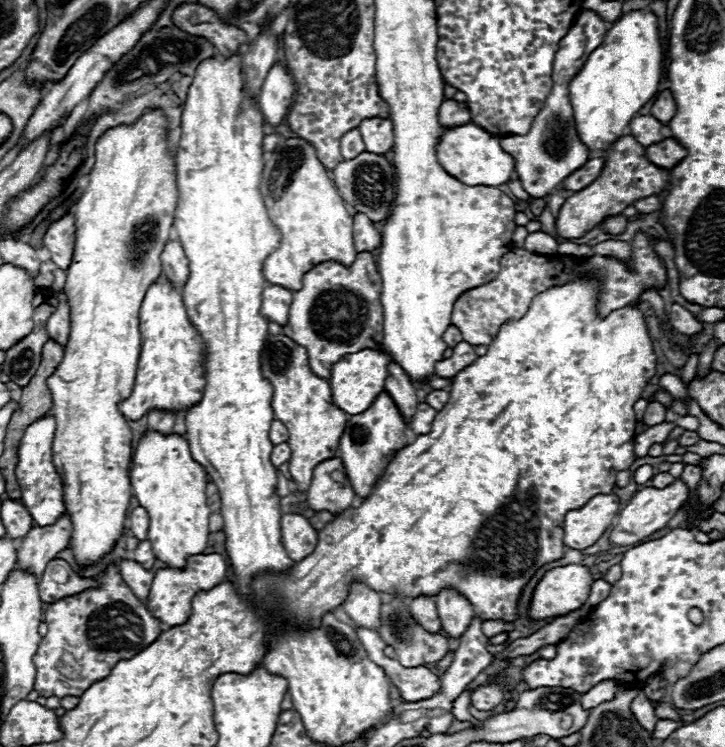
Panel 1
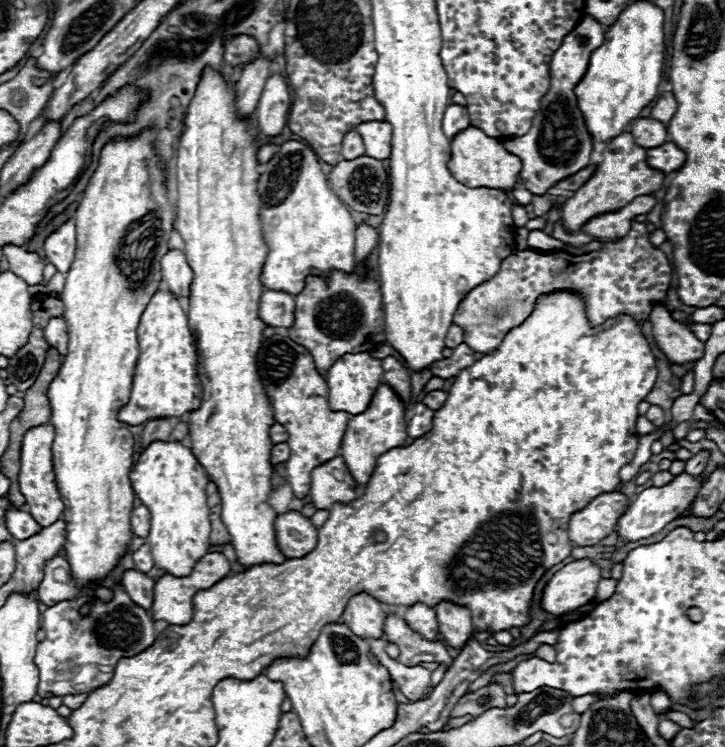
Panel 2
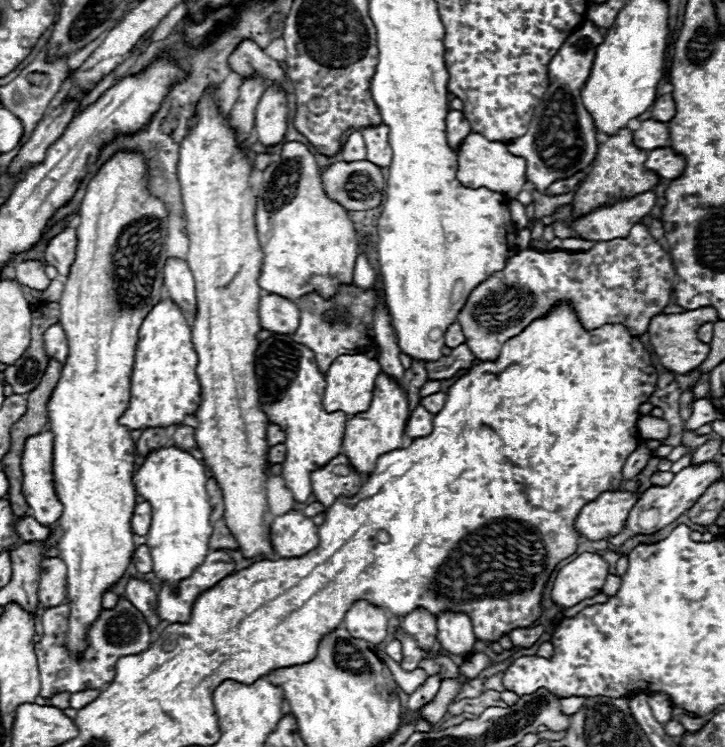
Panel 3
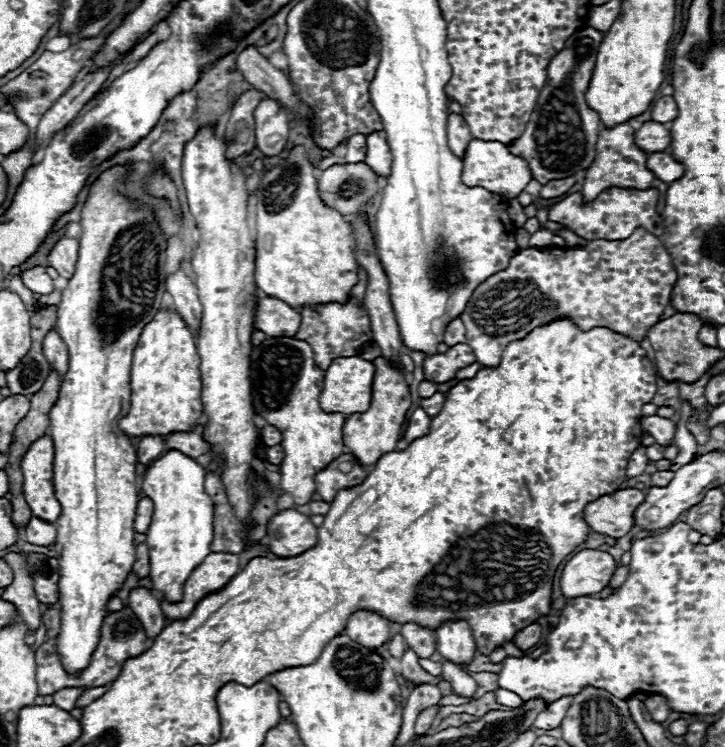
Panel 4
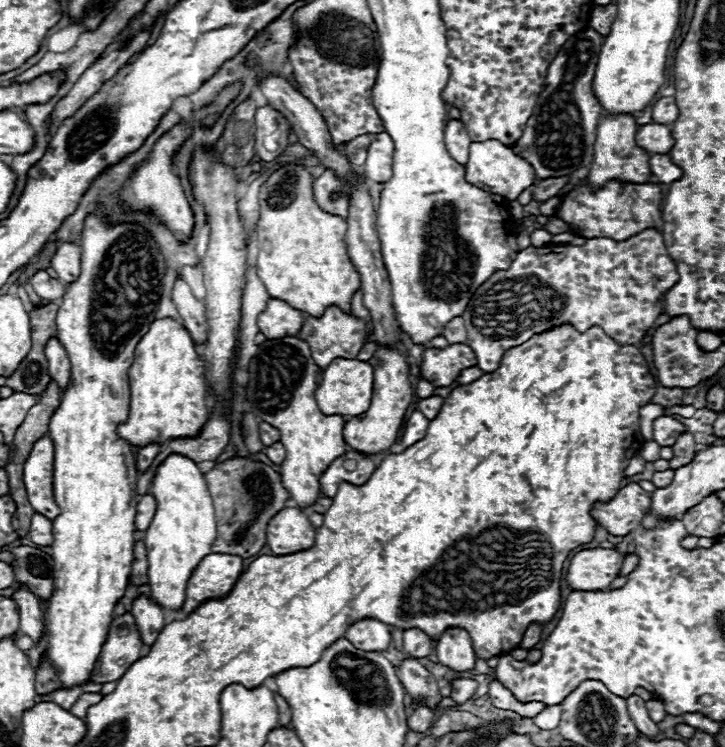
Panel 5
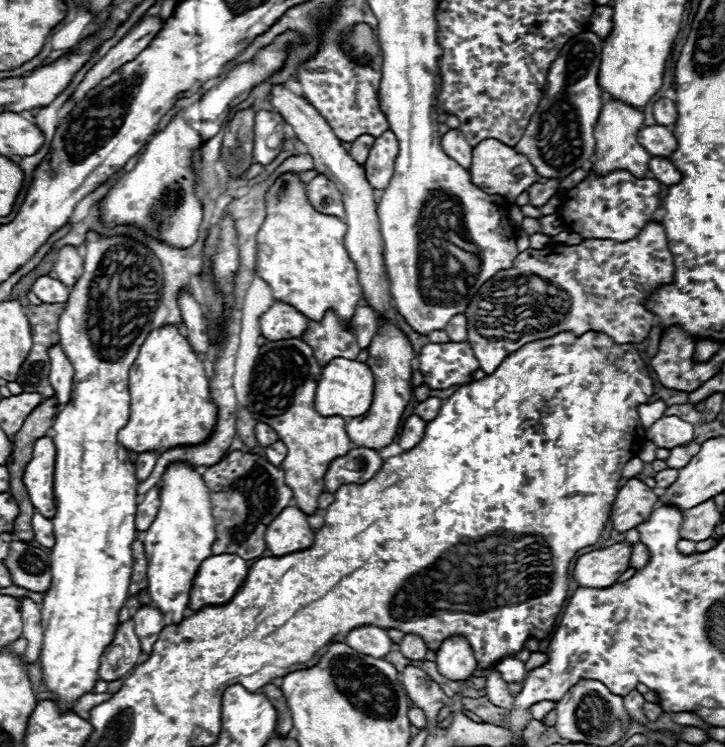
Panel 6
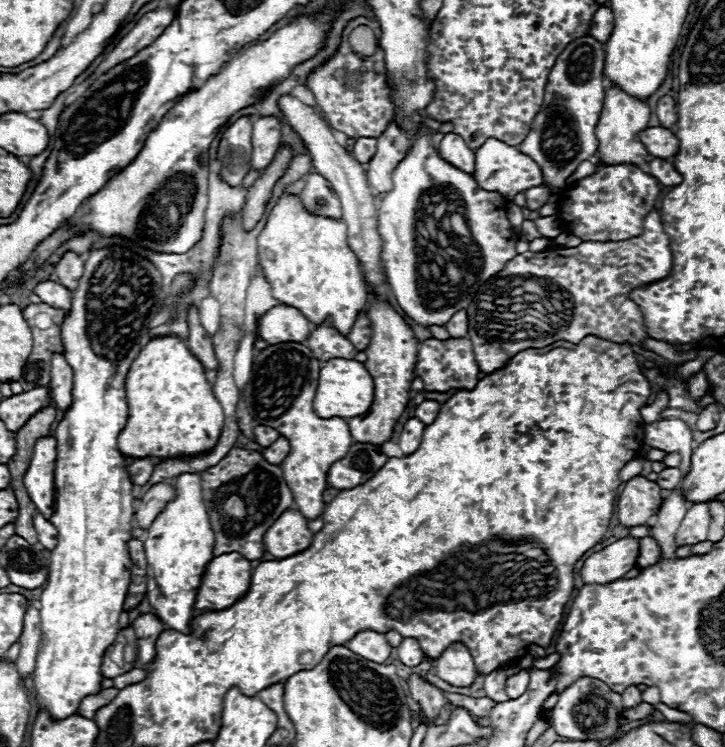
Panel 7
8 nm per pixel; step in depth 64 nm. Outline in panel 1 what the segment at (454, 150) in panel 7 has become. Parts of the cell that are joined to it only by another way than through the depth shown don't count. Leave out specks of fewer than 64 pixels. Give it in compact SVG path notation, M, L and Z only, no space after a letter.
M446 98L438 110L438 122L442 126L456 126L456 124L470 122L470 112L466 102L456 102L452 98Z

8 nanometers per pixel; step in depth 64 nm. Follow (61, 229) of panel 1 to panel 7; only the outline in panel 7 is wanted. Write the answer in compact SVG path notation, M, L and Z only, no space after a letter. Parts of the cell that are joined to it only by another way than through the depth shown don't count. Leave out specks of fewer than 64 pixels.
M72 250L64 252L64 256L60 258L60 262L54 268L60 284L62 286L68 286L68 290L74 290L78 286L78 280L82 276L82 270L84 270L84 258L78 256Z

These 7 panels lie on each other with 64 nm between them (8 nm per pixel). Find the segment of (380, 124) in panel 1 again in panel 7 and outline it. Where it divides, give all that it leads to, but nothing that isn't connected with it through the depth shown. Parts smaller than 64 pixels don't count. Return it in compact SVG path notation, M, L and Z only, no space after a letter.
M390 122L384 134L378 136L376 154L368 162L368 184L374 188L374 192L392 190L392 172L404 158L408 144L408 136L400 132L394 122Z

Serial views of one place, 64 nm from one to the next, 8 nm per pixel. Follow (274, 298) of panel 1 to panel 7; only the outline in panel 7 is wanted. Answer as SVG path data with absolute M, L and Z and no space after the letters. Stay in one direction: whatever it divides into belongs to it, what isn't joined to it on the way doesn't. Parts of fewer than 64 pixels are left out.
M278 304L270 308L264 316L260 316L258 332L260 338L270 344L304 342L310 334L310 322L300 314L300 310L286 304Z

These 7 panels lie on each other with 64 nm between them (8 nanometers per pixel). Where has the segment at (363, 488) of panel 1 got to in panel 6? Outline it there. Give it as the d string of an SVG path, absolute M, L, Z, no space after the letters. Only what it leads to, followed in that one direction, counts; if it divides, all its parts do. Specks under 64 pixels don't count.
M390 322L380 324L376 336L370 342L370 358L366 364L374 374L374 398L366 414L348 420L346 434L354 446L372 446L372 450L382 450L394 442L400 426L400 418L412 400L412 358L414 350L408 338L394 328Z

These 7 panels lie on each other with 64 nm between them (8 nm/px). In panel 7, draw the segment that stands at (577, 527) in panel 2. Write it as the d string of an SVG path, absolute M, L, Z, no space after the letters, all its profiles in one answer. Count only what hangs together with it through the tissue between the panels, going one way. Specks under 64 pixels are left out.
M636 476L624 484L624 490L618 494L616 512L620 526L640 526L658 512L662 504L660 486L642 476Z

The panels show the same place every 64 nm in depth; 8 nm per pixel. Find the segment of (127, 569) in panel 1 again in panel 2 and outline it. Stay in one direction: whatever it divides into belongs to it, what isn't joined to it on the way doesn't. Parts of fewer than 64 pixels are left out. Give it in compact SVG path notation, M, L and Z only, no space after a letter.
M126 570L124 576L122 576L122 586L126 588L128 596L138 604L142 606L146 612L150 610L152 606L152 588L154 588L154 580L140 572L140 570Z

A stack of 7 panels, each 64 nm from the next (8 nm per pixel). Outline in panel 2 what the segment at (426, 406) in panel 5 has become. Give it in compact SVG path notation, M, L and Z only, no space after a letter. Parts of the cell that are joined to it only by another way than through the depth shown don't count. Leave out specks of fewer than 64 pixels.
M434 390L434 392L428 392L426 396L424 396L424 400L422 400L422 404L426 404L430 410L440 410L442 408L442 404L446 402L446 398L448 398L448 394L444 392L444 390Z

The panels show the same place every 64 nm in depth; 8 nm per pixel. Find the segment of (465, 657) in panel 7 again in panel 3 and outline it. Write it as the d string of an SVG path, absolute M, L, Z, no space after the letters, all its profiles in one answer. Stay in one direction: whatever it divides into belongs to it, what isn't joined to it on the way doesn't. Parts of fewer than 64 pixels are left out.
M438 614L438 640L444 652L466 656L472 652L476 636L472 632L472 622L468 614Z

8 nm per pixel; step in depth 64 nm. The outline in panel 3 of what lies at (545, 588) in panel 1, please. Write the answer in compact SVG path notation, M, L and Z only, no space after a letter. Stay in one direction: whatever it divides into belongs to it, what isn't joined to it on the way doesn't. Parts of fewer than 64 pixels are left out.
M584 552L566 564L552 584L552 602L558 608L572 608L600 592L608 576L608 564L598 556Z

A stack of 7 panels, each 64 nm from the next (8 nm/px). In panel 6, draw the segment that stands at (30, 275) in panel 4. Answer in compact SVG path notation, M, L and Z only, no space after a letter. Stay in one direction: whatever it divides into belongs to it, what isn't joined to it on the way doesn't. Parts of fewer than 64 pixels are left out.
M40 276L32 284L32 292L46 304L66 304L70 288L50 276Z

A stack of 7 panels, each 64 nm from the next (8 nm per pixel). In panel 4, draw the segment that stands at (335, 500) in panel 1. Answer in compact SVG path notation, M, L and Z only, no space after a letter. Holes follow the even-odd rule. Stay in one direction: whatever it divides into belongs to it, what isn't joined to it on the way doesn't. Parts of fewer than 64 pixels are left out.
M342 454L338 456L336 460L332 460L324 470L320 470L316 476L314 476L314 482L316 482L316 494L324 500L324 502L332 502L334 496L344 490L344 488L352 488L352 486L360 486L368 476L368 470L362 468L354 456L350 454ZM340 462L352 462L352 470L350 472L342 472L338 470L338 464Z

